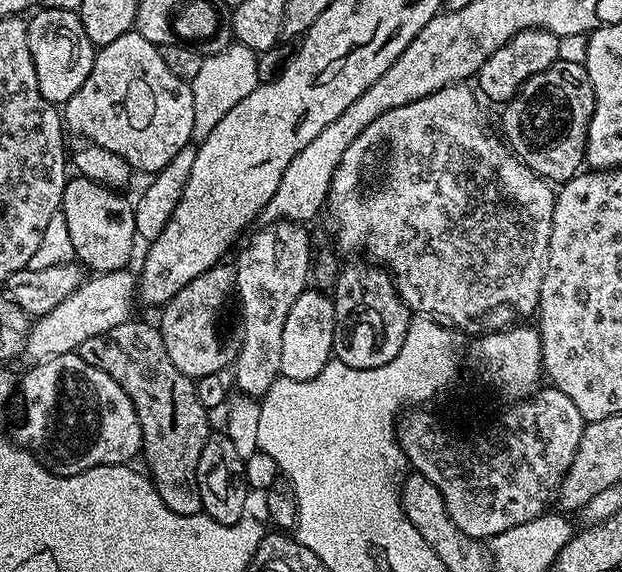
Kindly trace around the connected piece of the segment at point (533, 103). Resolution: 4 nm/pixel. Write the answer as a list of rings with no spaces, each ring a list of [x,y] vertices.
[[[556,59],[549,69],[529,77],[515,98],[502,108],[502,138],[533,173],[555,185],[580,174],[587,154],[587,134],[595,108],[593,85],[583,63]]]

